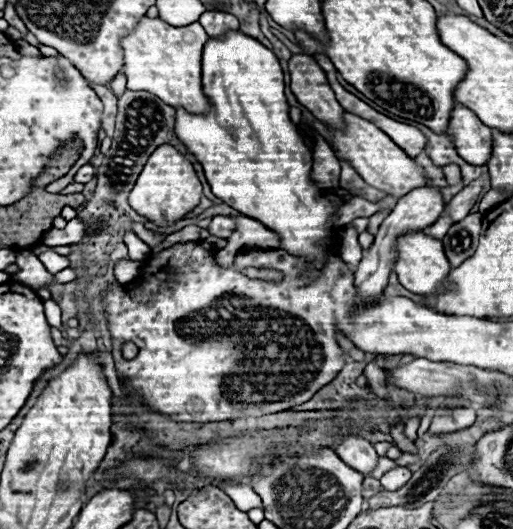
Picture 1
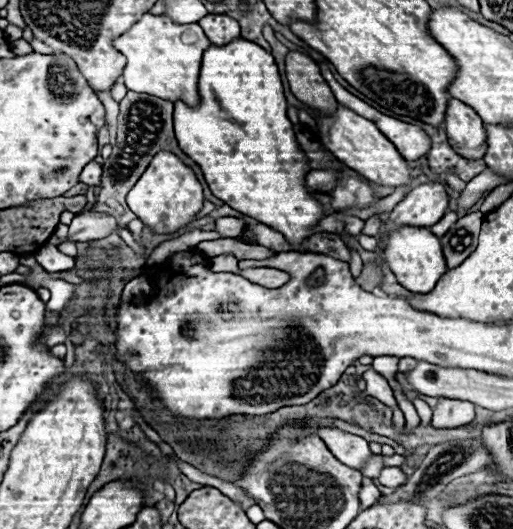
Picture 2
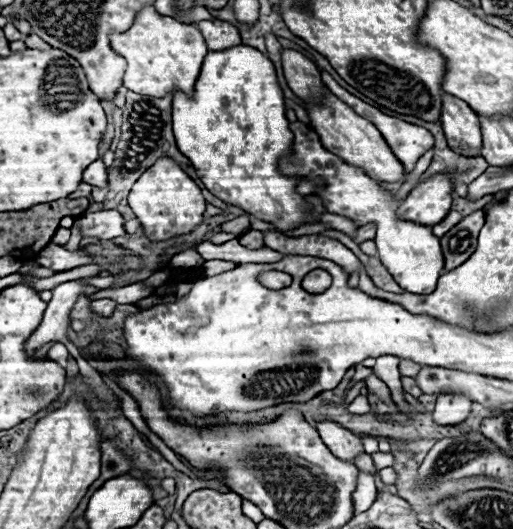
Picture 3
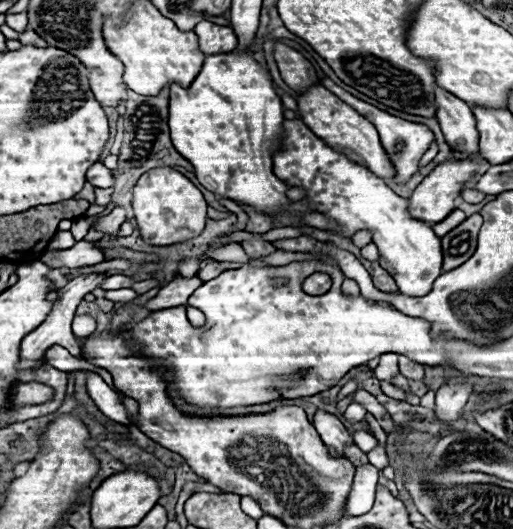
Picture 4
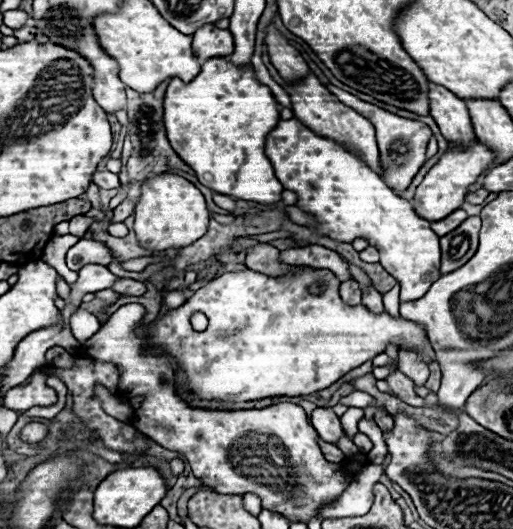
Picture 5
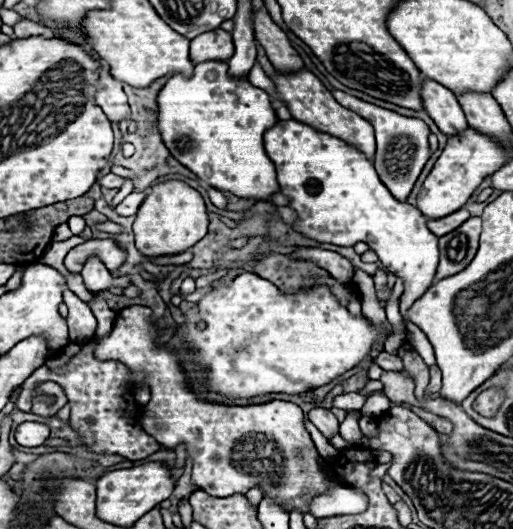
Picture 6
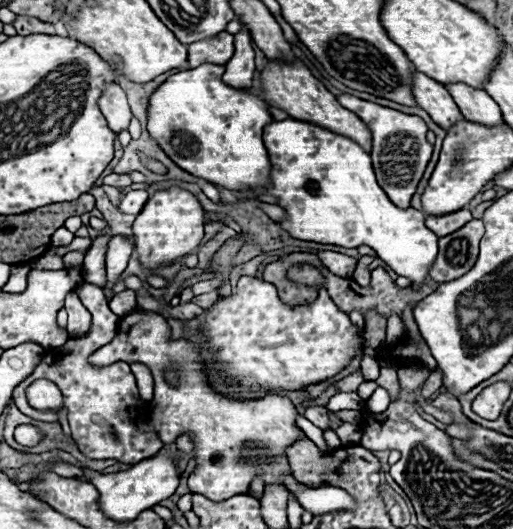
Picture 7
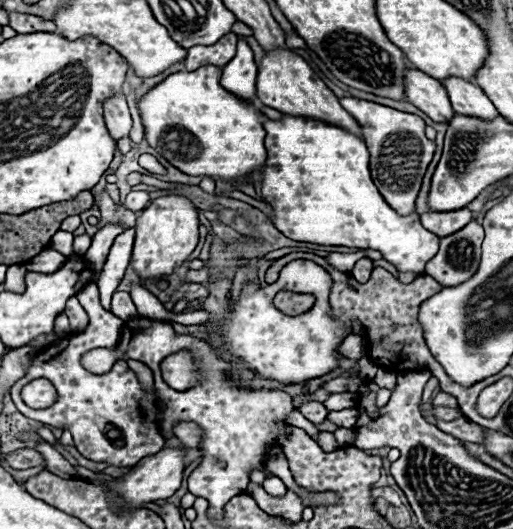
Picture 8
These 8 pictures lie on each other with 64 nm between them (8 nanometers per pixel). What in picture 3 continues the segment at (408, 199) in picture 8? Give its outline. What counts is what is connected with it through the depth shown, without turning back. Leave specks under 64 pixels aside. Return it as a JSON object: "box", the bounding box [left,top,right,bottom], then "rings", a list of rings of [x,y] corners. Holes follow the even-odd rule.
{"box":[322,72,434,174],"rings":[[[322,72],[322,82],[326,84],[326,88],[330,90],[330,92],[334,92],[342,102],[346,102],[350,108],[354,108],[358,114],[362,114],[364,118],[368,118],[370,122],[374,122],[374,126],[382,132],[382,136],[384,136],[384,140],[388,142],[388,146],[390,146],[390,150],[394,152],[394,156],[400,160],[400,164],[404,166],[404,170],[406,170],[406,174],[408,172],[412,172],[414,170],[414,166],[416,166],[416,162],[418,162],[418,158],[426,152],[426,150],[430,150],[432,146],[434,146],[434,136],[426,130],[426,128],[422,128],[422,126],[416,126],[416,124],[410,124],[410,122],[404,122],[404,120],[400,120],[400,118],[394,118],[394,116],[388,116],[388,114],[384,114],[384,112],[380,112],[378,108],[374,108],[374,106],[370,106],[370,104],[366,104],[366,102],[362,102],[360,98],[356,98],[356,96],[352,96],[350,92],[346,92],[328,72]]]}

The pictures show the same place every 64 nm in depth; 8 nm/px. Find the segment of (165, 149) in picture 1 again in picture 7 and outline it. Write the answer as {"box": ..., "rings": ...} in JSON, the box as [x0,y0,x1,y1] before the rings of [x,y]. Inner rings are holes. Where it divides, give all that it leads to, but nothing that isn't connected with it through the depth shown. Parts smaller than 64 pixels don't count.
{"box":[132,188,204,270],"rings":[[[182,188],[160,190],[152,198],[148,198],[146,206],[136,216],[132,232],[140,266],[148,270],[166,268],[172,266],[178,258],[190,254],[200,244],[204,236],[204,210],[194,194]]]}

